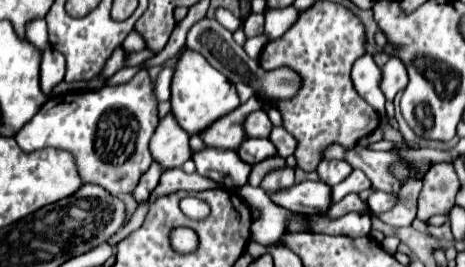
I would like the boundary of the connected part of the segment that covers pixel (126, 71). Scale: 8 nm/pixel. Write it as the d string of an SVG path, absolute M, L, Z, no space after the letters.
M142 64L135 67L125 67L116 72L112 77L106 80L105 85L118 85L128 82L134 75L142 69Z

